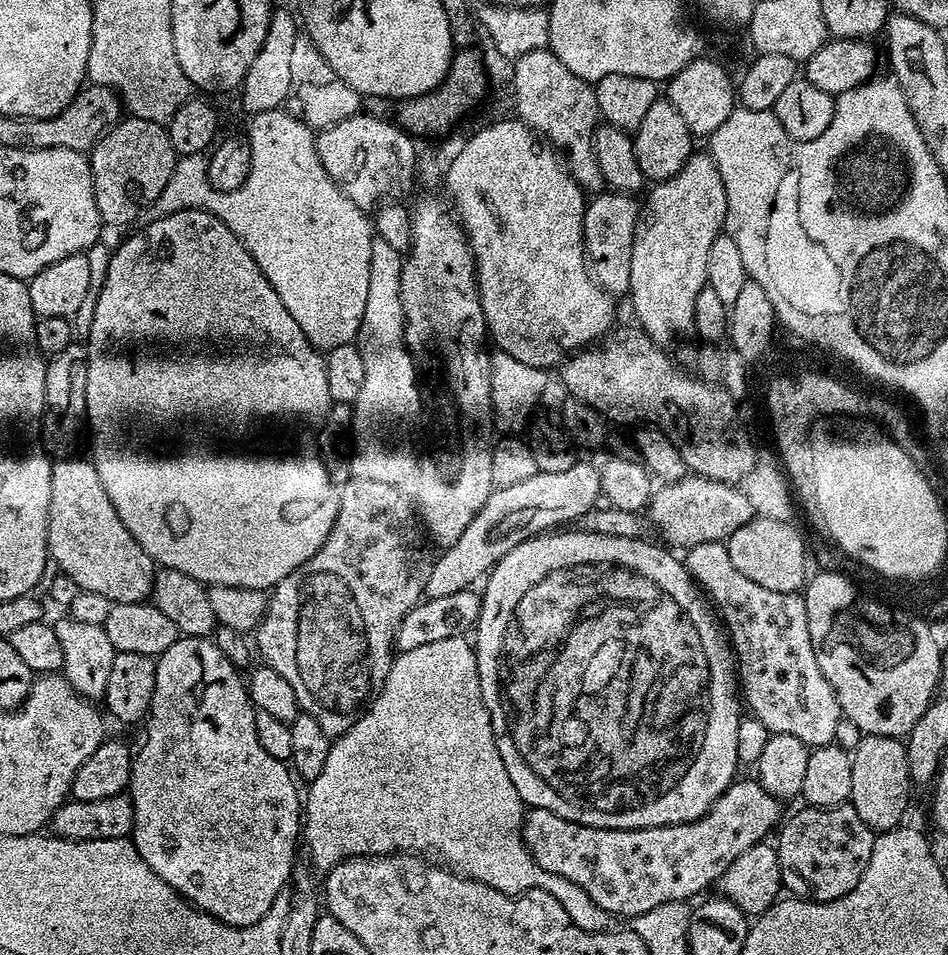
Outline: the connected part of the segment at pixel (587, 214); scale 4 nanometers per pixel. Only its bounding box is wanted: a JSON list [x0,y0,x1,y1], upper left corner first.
[584,190,640,298]

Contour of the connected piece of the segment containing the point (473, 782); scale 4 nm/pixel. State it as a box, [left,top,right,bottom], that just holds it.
[302,635,614,931]

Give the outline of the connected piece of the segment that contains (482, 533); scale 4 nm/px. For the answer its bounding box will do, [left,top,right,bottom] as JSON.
[424,463,600,598]

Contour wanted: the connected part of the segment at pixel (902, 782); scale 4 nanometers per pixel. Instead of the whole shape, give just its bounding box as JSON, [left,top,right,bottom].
[850,735,914,833]

